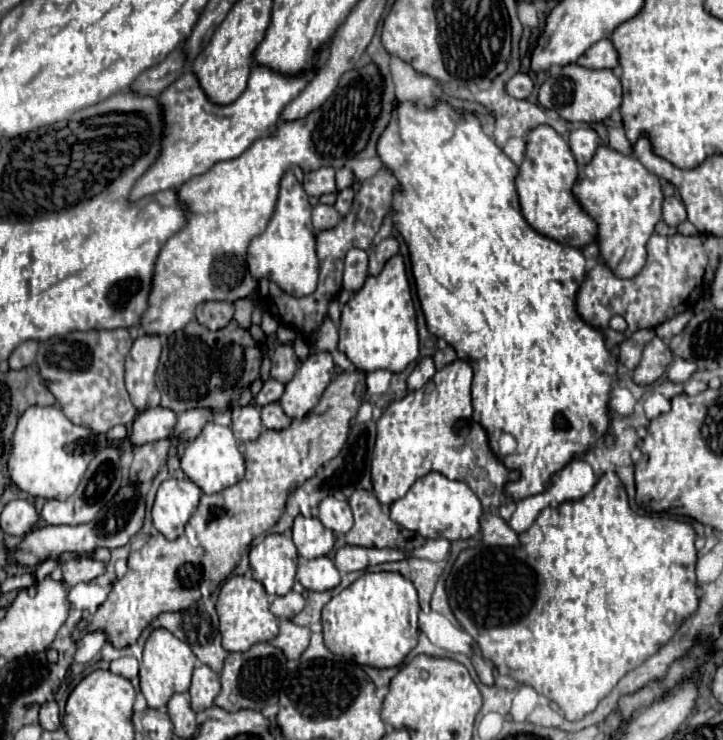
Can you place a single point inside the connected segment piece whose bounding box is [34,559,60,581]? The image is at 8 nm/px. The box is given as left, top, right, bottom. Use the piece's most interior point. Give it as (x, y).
(44, 569)

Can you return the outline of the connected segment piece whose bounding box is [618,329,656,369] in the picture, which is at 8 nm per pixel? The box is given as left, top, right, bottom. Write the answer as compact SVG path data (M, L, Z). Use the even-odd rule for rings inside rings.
M640 329L636 333L632 333L622 345L620 345L620 353L618 353L618 361L628 367L628 369L634 369L638 363L640 363L640 357L642 357L642 351L646 347L648 341L652 341L654 337L654 329L648 331L648 329Z

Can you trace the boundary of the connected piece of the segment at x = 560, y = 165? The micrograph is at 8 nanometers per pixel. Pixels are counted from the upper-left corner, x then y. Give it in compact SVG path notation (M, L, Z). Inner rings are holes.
M540 125L528 133L526 157L516 177L516 189L520 195L520 207L524 219L542 235L576 249L584 249L596 241L596 221L580 207L572 193L572 185L578 179L578 165L560 133L550 125Z

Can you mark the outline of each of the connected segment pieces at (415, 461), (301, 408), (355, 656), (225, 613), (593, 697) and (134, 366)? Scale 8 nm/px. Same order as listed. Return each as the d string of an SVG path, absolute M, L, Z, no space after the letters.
M454 361L418 391L408 393L400 401L392 401L384 415L376 421L376 445L372 453L372 485L380 503L394 503L404 497L412 483L430 471L438 471L448 479L466 481L486 507L500 507L506 501L504 485L518 479L516 471L508 471L490 451L484 429L472 421L470 403L472 369L464 361Z
M316 351L300 363L292 381L280 399L284 413L292 419L304 417L316 407L334 373L334 361L328 351Z
M364 573L324 605L324 643L332 653L360 665L396 667L418 643L418 611L418 595L412 581L400 573Z
M234 575L224 581L216 601L216 611L220 617L222 647L226 651L248 651L248 647L262 641L272 641L278 635L278 617L270 613L268 593L260 581L248 575Z
M606 473L598 479L594 489L584 495L582 499L576 501L566 501L558 507L546 507L534 521L534 525L520 533L520 549L514 553L500 553L498 547L480 547L480 549L466 549L458 555L452 573L446 581L448 589L448 599L450 607L464 627L466 633L474 637L478 643L482 657L494 661L496 669L502 675L508 675L516 679L518 683L534 687L540 695L548 697L554 701L564 717L568 721L578 721L584 715L592 713L596 705L616 687L616 683L632 669L642 665L650 655L654 655L662 645L666 645L672 635L678 631L684 619L688 619L696 609L698 609L698 595L696 595L696 575L694 575L694 565L696 565L696 547L694 547L694 527L688 521L678 521L667 514L646 514L634 513L628 505L628 495L618 479L616 473Z
M158 335L138 337L126 357L126 389L138 413L146 409L148 395L152 393L158 359L160 359L162 343Z

